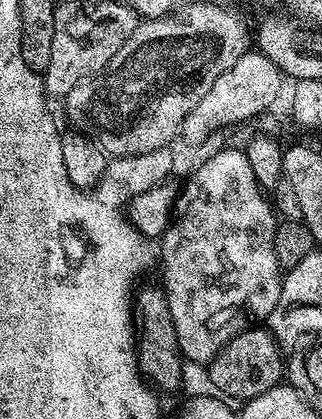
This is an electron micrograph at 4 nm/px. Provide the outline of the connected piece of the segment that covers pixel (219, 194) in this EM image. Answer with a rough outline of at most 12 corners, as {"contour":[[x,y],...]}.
{"contour":[[219,151],[161,236],[179,354],[206,365],[266,320],[277,212]]}

